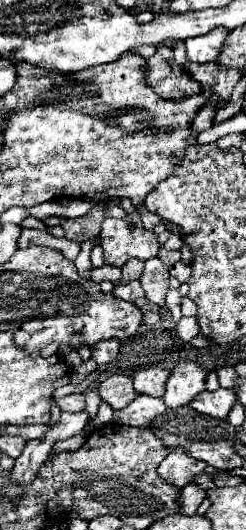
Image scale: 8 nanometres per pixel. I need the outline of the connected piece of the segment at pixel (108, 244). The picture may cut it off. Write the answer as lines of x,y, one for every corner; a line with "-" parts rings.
106,218
101,227
100,245
103,249
105,264
122,267
131,257
151,259
159,253
159,241
153,231
133,227
129,229
127,221

